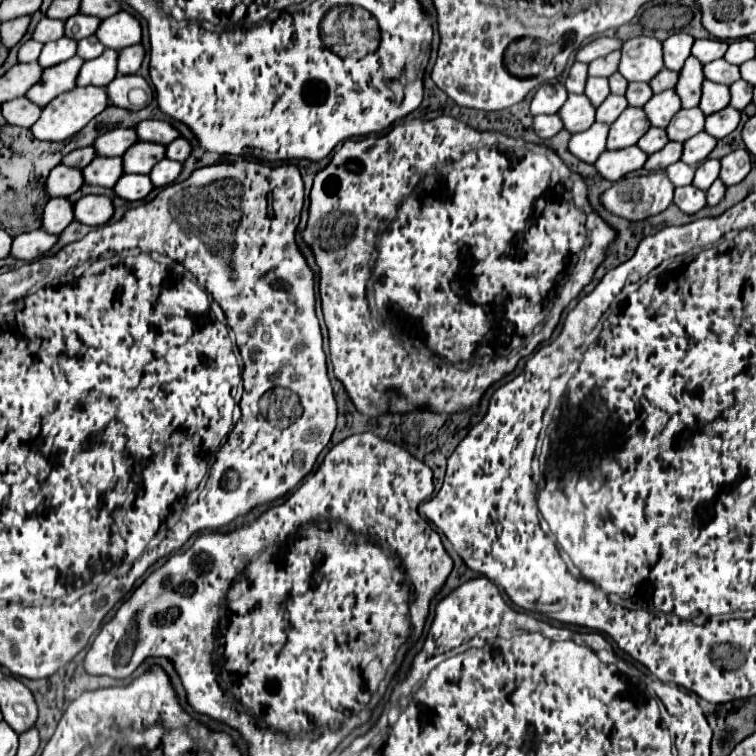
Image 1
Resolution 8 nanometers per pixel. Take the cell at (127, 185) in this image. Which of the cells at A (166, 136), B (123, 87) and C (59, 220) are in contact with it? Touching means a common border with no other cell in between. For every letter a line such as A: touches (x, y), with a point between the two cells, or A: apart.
A: apart
B: apart
C: apart

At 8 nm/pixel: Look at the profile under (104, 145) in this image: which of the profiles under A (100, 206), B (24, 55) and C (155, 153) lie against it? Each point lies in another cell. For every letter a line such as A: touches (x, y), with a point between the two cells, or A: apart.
A: apart
B: apart
C: touches (129, 147)

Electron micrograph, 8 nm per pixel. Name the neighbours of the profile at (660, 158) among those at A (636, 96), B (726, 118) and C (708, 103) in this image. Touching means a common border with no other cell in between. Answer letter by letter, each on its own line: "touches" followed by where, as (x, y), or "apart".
A: apart
B: apart
C: apart

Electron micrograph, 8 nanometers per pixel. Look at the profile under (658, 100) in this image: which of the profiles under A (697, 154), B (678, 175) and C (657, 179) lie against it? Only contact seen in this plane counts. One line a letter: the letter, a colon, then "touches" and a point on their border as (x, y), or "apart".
A: apart
B: apart
C: apart

